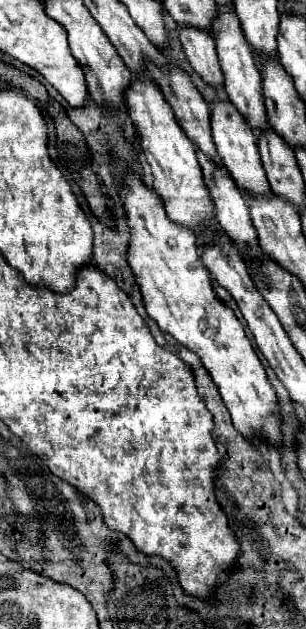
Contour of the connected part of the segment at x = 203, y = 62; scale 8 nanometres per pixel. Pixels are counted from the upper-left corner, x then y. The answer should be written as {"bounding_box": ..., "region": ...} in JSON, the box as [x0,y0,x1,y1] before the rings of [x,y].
{"bounding_box":[180,28,224,84],"region":[[[180,28],[180,42],[184,52],[192,64],[192,68],[208,82],[208,84],[222,84],[224,76],[216,56],[216,44],[212,36],[206,32],[198,32],[198,28]]]}

